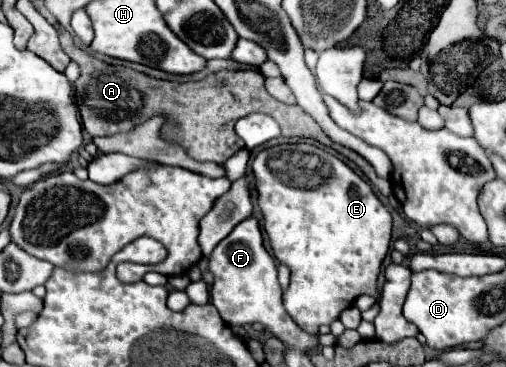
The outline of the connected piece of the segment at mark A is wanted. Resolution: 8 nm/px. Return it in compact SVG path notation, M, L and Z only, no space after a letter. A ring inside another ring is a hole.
M58 25L58 33L60 33L60 45L62 45L64 53L80 67L80 77L74 83L74 91L76 91L74 99L76 99L78 111L82 115L82 125L92 137L130 131L136 125L140 125L142 121L146 121L148 117L158 113L158 115L170 117L174 121L174 127L172 125L162 127L164 139L178 141L188 151L188 155L194 157L196 161L214 161L214 163L224 165L238 149L244 147L244 141L234 131L234 123L240 117L246 117L250 113L266 113L278 121L284 137L310 137L322 145L336 149L340 155L344 155L352 163L356 163L382 195L388 197L392 193L390 181L374 175L374 167L364 157L360 157L356 151L352 151L340 143L334 143L300 105L286 105L286 103L276 101L264 89L264 77L260 71L216 71L202 81L174 83L174 81L154 79L154 77L150 77L146 73L138 73L130 67L106 65L104 61L74 47L72 35L68 31L64 31L62 25ZM216 79L222 79L224 85L214 87Z

